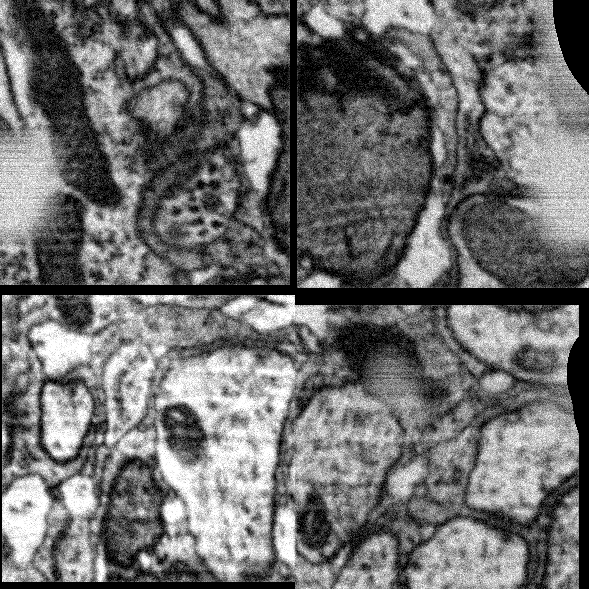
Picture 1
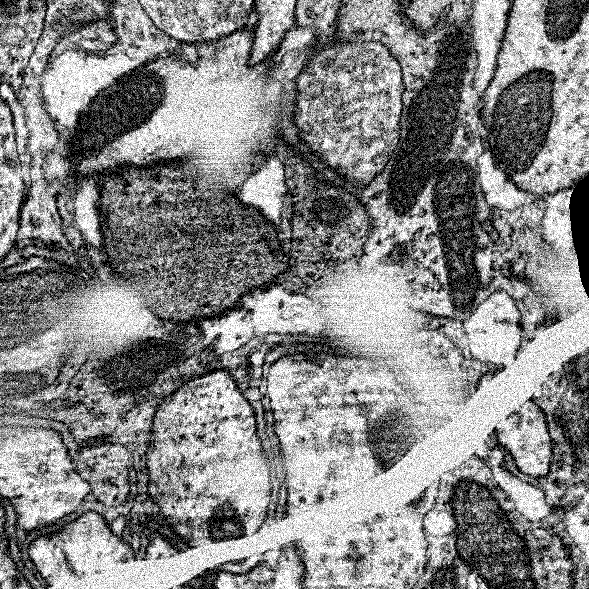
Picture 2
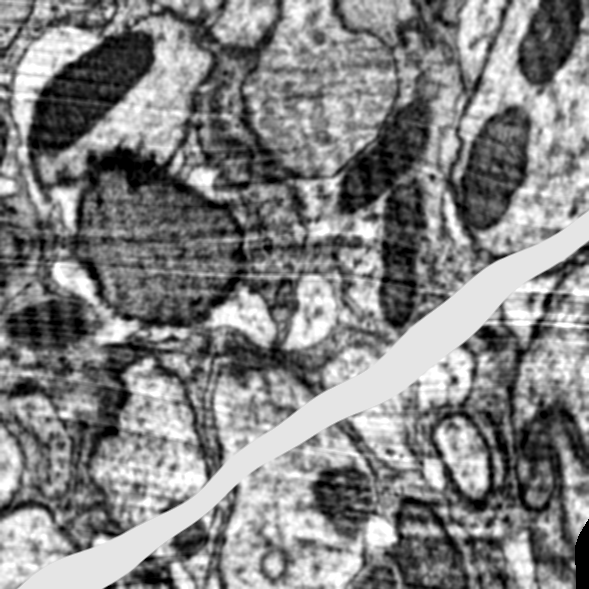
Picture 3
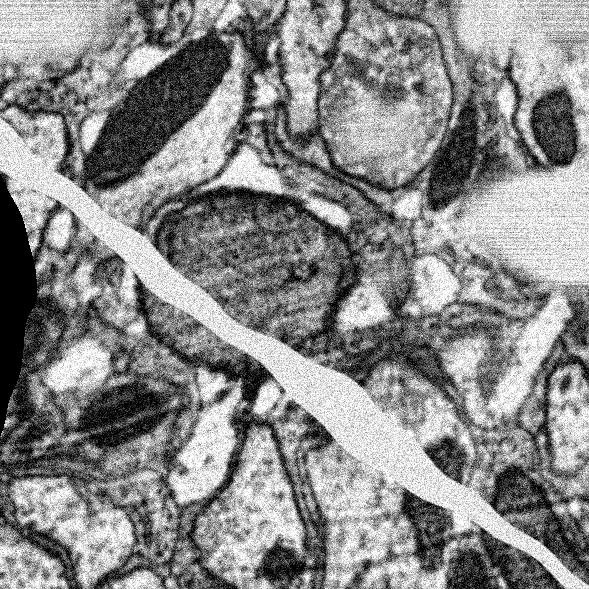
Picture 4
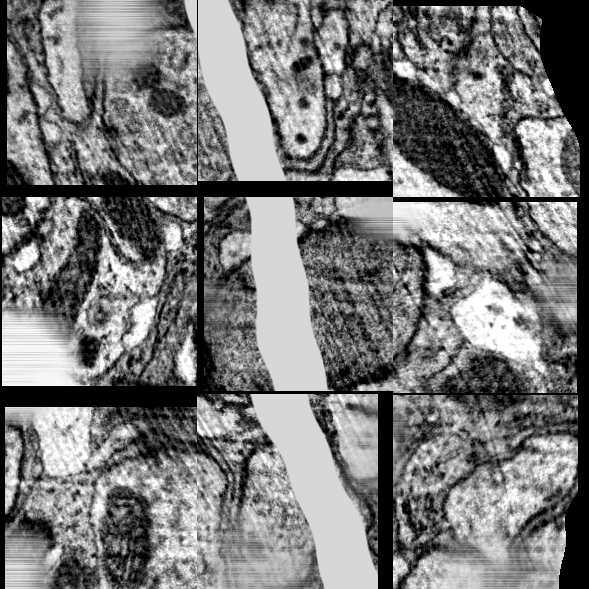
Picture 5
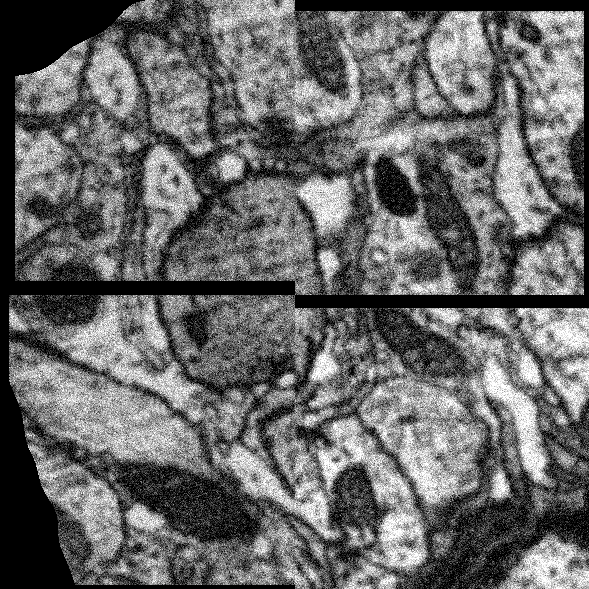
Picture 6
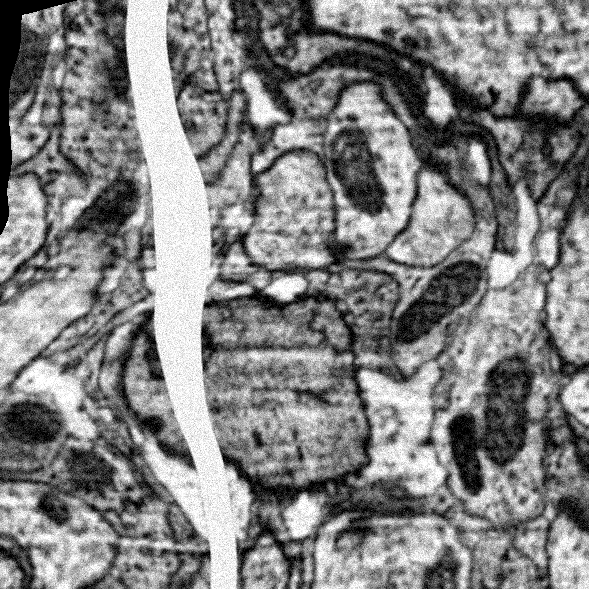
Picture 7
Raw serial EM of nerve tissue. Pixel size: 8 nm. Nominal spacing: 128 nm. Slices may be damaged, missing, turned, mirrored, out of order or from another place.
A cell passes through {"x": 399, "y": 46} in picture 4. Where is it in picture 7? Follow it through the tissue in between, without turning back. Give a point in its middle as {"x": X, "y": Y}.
{"x": 442, "y": 218}

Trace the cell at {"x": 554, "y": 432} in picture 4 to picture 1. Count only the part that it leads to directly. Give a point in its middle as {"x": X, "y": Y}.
{"x": 66, "y": 409}

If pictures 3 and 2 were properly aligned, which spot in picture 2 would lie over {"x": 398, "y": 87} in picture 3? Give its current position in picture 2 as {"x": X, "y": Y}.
{"x": 409, "y": 85}

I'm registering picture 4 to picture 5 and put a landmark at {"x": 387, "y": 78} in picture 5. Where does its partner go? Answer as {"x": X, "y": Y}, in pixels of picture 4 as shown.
{"x": 208, "y": 81}

